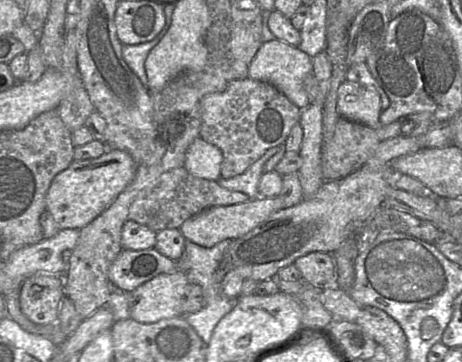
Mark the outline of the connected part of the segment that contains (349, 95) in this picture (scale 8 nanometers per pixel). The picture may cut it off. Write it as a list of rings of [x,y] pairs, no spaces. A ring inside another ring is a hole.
[[[345,80],[337,92],[338,113],[347,119],[378,127],[382,112],[380,94],[368,86]]]

